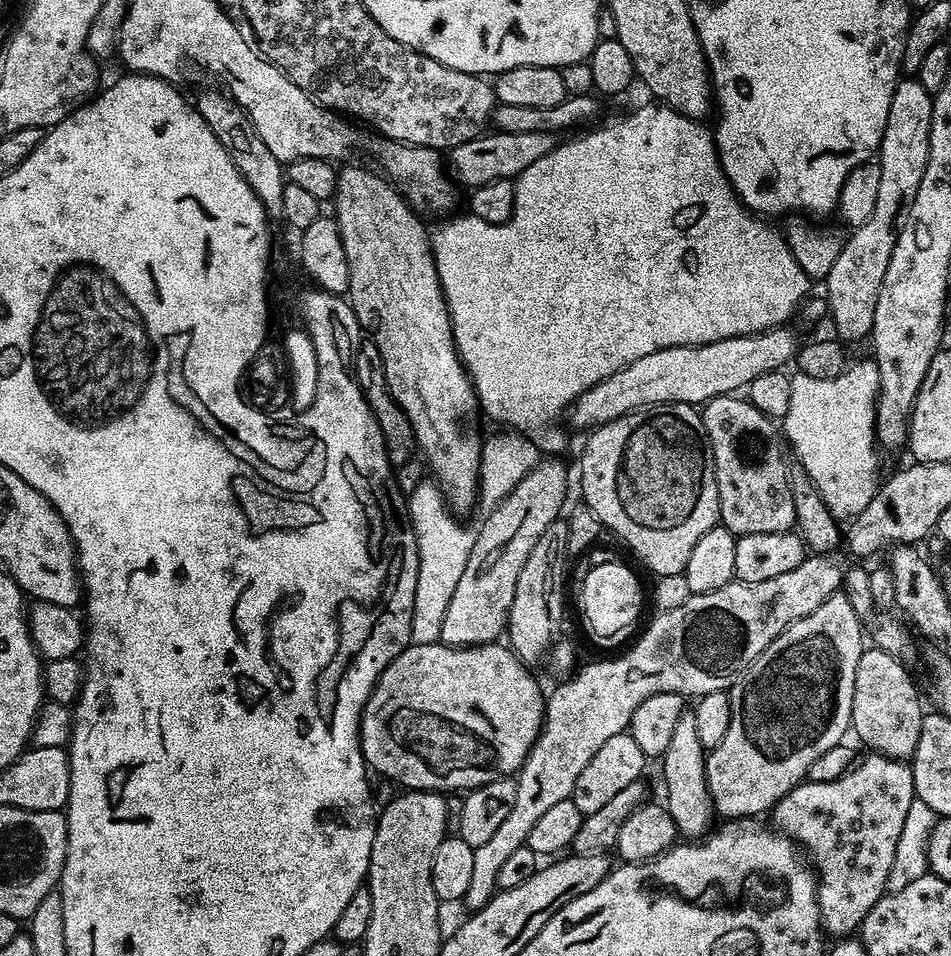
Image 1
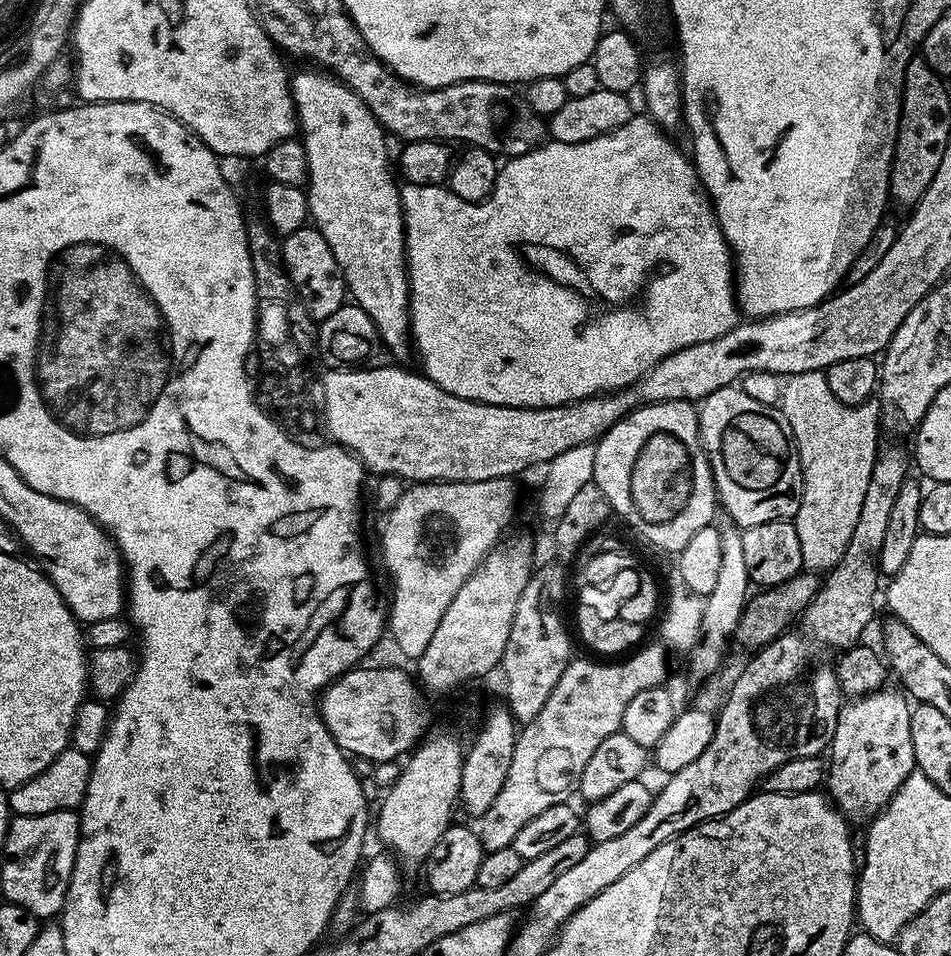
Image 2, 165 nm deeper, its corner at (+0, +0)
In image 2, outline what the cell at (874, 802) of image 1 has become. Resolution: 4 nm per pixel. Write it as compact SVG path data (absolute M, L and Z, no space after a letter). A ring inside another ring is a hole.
M884 686L879 691L870 692L867 695L862 695L859 698L853 699L851 702L845 703L840 710L840 716L836 719L836 729L832 735L832 743L830 745L830 753L832 752L832 764L830 760L830 771L826 776L826 792L833 804L849 818L855 816L868 816L867 818L875 817L877 814L884 811L884 805L889 804L893 794L902 786L902 782L906 782L906 778L914 771L917 771L916 755L914 754L914 742L910 738L910 718L912 717L912 708L910 700L903 691Z

